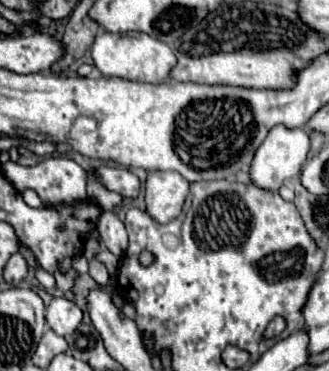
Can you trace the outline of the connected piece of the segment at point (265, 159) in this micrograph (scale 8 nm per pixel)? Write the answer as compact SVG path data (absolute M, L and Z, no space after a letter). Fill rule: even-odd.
M274 127L268 133L268 137L264 139L264 143L258 147L258 151L252 159L252 165L250 165L252 183L260 189L278 191L286 179L292 179L302 169L308 149L310 149L310 137L302 127L298 127L294 131L290 131L286 127Z

